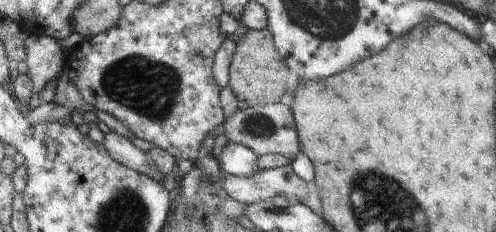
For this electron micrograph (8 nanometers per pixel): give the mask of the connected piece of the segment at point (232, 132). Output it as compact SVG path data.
M281 102L275 104L258 104L247 109L237 110L221 126L227 138L226 143L235 143L251 149L257 157L266 154L278 154L295 159L301 153L298 139L297 123L291 106Z

